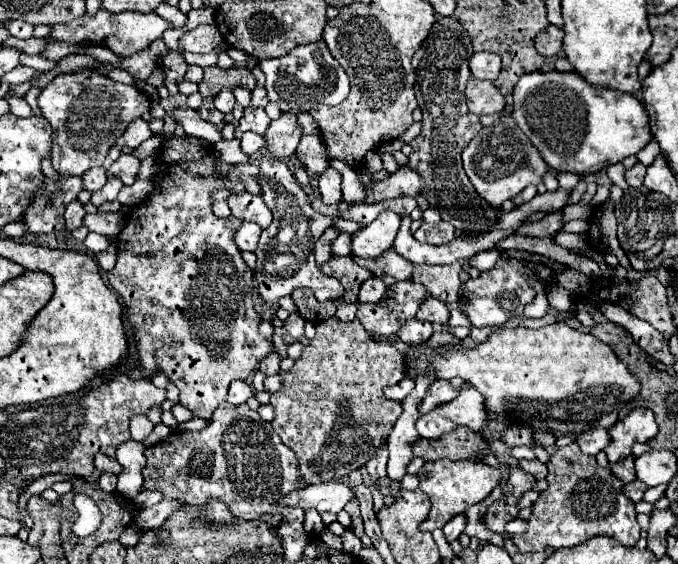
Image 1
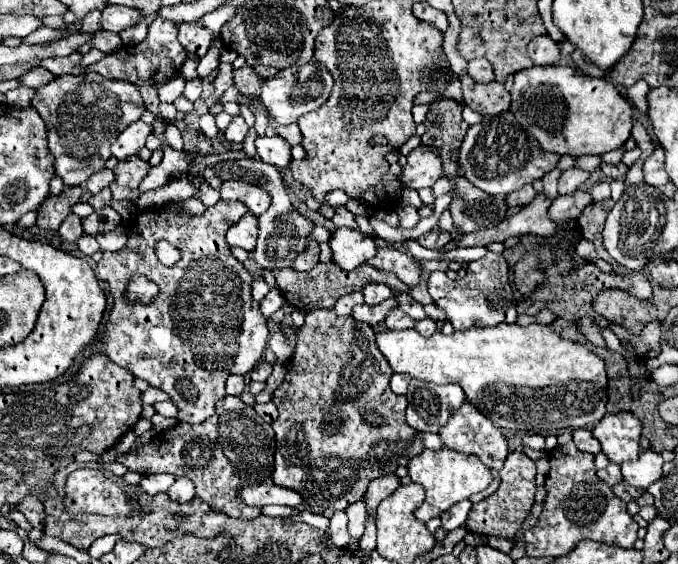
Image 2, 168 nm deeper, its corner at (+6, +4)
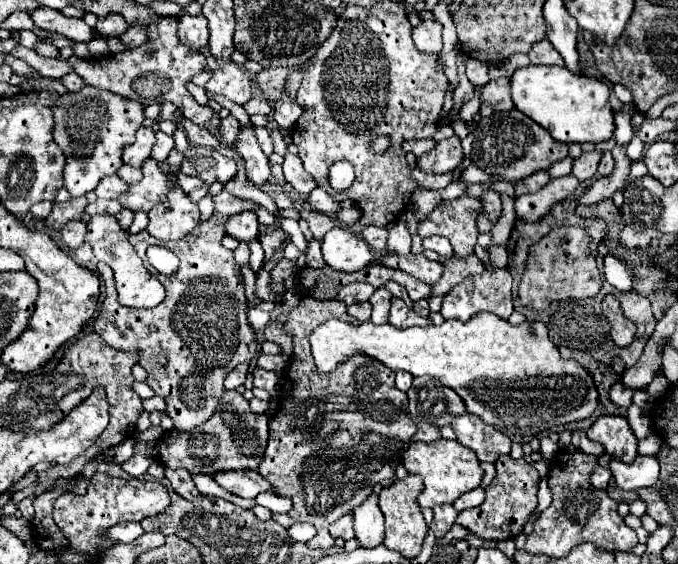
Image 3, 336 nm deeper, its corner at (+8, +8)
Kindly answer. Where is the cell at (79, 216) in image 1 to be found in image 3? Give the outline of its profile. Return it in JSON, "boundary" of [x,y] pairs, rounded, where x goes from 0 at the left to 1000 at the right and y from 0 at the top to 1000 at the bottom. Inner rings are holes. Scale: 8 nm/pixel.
{"boundary":[[[106,390],[103,397],[97,397],[91,404],[91,426],[103,443],[112,443],[124,433],[124,418],[127,418],[127,397]]]}

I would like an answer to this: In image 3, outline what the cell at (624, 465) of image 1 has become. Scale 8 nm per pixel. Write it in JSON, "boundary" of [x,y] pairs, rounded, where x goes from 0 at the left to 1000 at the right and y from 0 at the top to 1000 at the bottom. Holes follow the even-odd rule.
{"boundary":[[[879,826],[876,830],[876,837],[870,840],[870,858],[876,862],[876,865],[882,865],[882,869],[891,869],[894,862],[897,862],[897,855],[900,855],[900,848],[903,848],[903,837],[897,833],[897,830],[888,830],[888,826]]]}

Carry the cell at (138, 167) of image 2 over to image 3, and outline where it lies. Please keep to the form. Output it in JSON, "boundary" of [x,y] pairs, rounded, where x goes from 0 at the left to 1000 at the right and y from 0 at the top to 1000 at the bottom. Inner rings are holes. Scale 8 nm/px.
{"boundary":[[[212,284],[209,291],[209,305],[212,305],[212,319],[204,326],[195,326],[192,337],[186,340],[186,348],[177,348],[174,358],[183,369],[192,369],[195,376],[221,376],[227,365],[233,362],[245,362],[248,355],[248,312],[239,305],[239,298],[224,284]]]}

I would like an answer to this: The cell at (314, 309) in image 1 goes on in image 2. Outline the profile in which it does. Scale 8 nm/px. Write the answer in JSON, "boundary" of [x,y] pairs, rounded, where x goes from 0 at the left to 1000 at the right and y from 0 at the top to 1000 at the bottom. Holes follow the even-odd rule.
{"boundary":[[[484,465],[484,468],[466,468],[457,482],[440,482],[440,479],[404,479],[404,489],[407,489],[407,504],[413,511],[413,518],[419,521],[422,535],[442,550],[445,557],[454,557],[460,550],[469,550],[469,546],[481,546],[481,550],[490,550],[496,532],[513,518],[525,518],[531,514],[534,507],[546,504],[546,500],[566,500],[572,504],[581,518],[587,511],[587,518],[602,518],[605,511],[599,504],[593,504],[590,496],[584,496],[581,486],[575,482],[566,482],[566,479],[558,479],[558,475],[549,475],[543,468],[534,468],[531,475],[522,475],[519,482],[507,482],[501,472],[496,472],[493,465]]]}

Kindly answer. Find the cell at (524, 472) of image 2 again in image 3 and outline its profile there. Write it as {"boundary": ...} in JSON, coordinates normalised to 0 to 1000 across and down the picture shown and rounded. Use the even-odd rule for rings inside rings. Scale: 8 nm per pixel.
{"boundary":[[[737,809],[729,819],[729,826],[732,826],[732,844],[723,855],[723,862],[717,862],[717,887],[702,901],[681,904],[673,918],[673,926],[705,954],[752,957],[770,943],[773,929],[779,926],[779,915],[791,901],[791,872],[794,872],[796,844],[794,844],[791,830],[782,819],[776,819],[773,812],[758,816],[752,809]]]}

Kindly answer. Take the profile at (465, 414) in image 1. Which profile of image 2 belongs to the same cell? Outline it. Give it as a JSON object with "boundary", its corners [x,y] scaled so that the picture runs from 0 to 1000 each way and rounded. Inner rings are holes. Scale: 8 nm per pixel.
{"boundary":[[[690,709],[673,730],[667,730],[667,738],[661,741],[661,752],[655,752],[646,770],[658,794],[667,794],[667,798],[676,798],[684,805],[702,805],[726,833],[737,833],[749,809],[749,787],[746,787],[746,777],[740,773],[740,766],[714,734],[708,734],[705,723],[696,723],[696,716],[690,716]]]}

